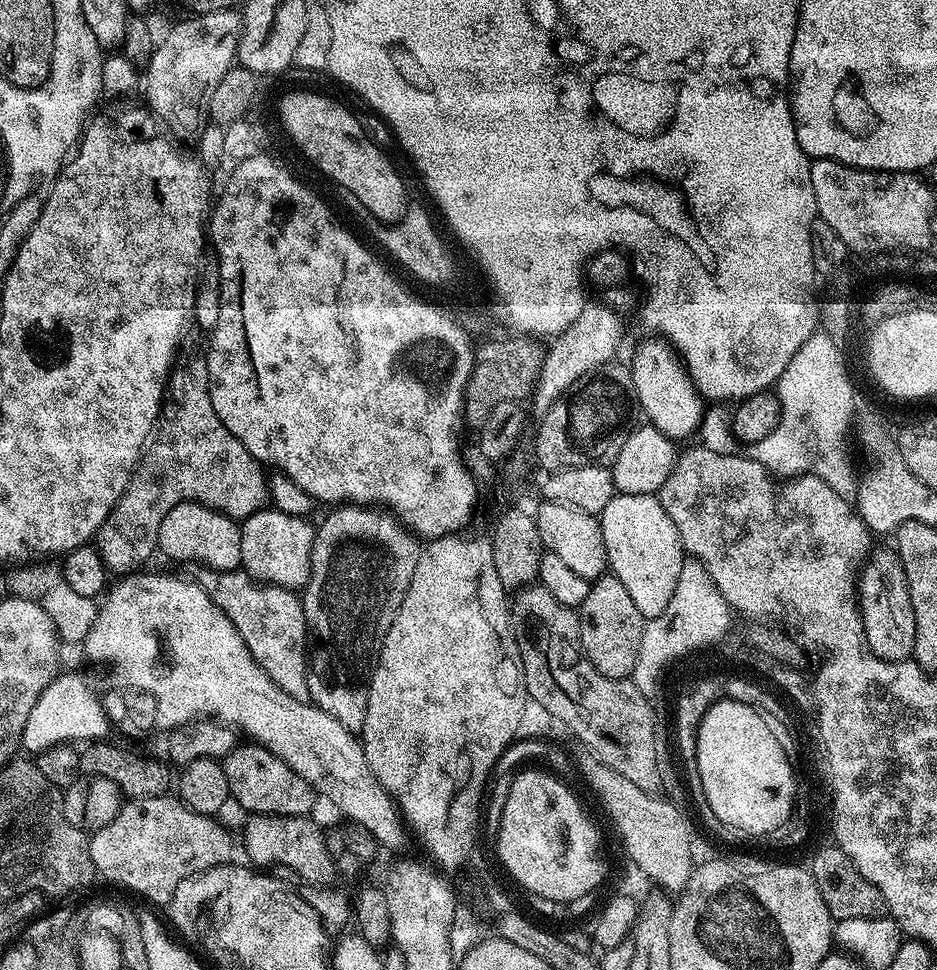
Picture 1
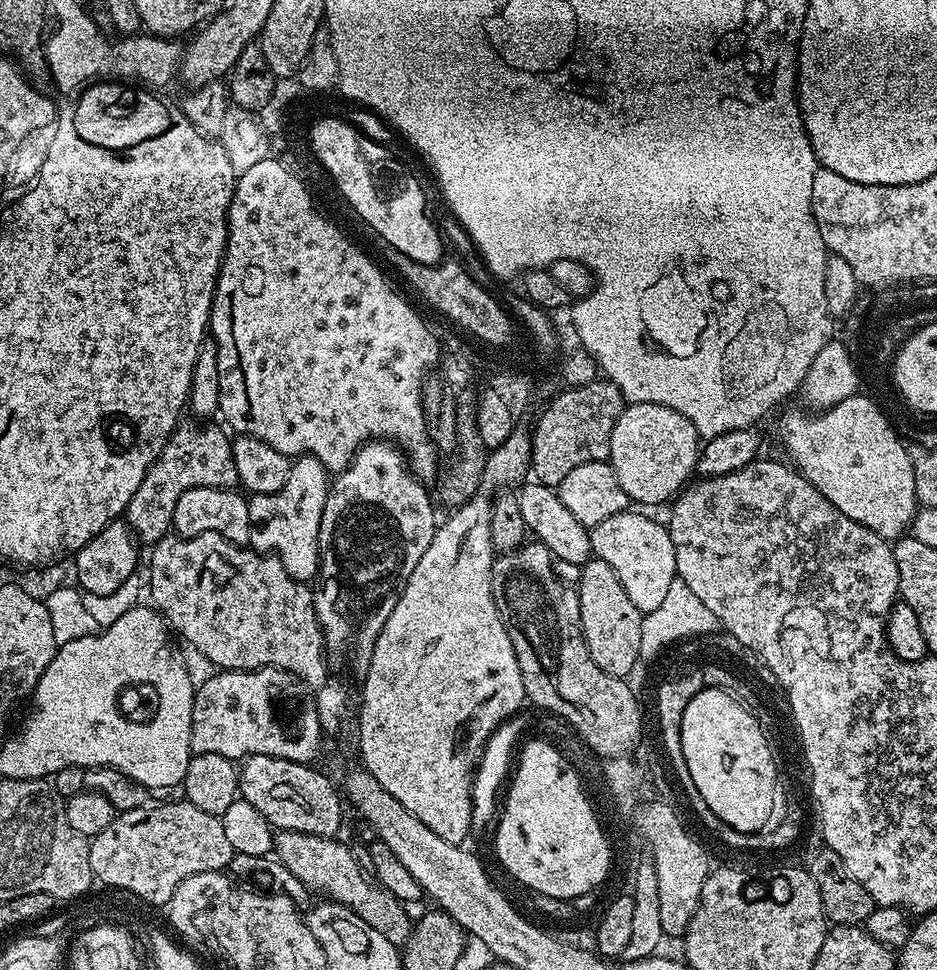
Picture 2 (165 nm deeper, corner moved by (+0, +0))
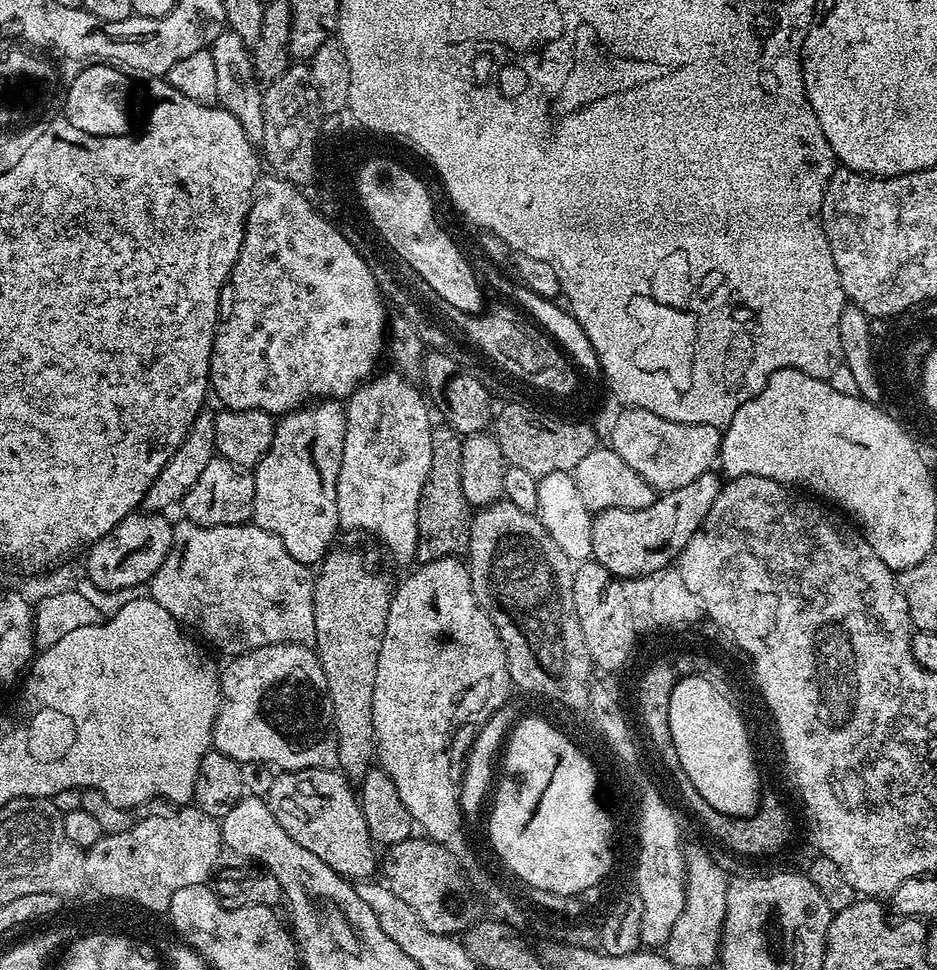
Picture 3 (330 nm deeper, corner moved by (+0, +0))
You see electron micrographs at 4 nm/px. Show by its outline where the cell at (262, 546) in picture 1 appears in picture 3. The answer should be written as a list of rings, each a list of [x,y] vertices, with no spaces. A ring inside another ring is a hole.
[[[324,398],[281,415],[270,442],[270,450],[266,450],[254,469],[252,520],[262,530],[282,538],[282,546],[286,546],[290,558],[309,566],[319,565],[323,561],[333,547],[332,539],[336,532],[341,531],[338,522],[338,470],[342,466],[344,409],[343,403]]]

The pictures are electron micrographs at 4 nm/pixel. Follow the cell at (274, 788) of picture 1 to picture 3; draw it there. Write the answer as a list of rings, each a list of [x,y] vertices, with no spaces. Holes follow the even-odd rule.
[[[303,768],[297,772],[281,771],[268,788],[266,801],[278,825],[294,838],[298,846],[310,850],[340,876],[353,882],[375,877],[378,860],[372,857],[374,845],[360,801],[347,776],[339,770]]]

